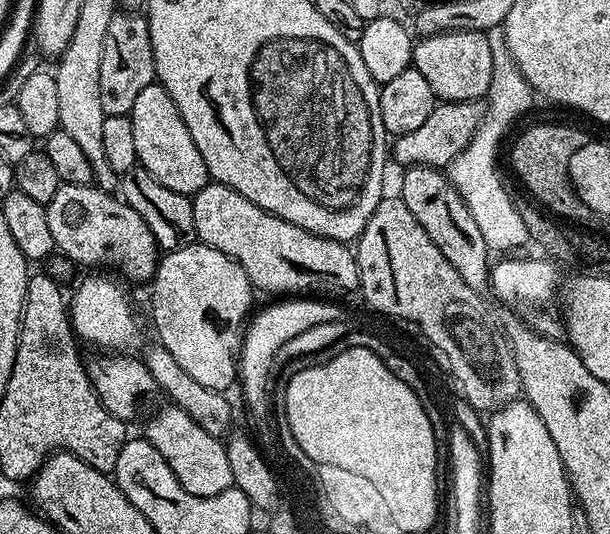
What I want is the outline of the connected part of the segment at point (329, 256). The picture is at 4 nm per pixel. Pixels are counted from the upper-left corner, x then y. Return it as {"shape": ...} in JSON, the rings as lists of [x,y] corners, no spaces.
{"shape":[[[210,181],[196,195],[191,196],[191,201],[192,208],[194,209],[194,229],[196,230],[197,240],[205,243],[208,247],[218,249],[218,253],[226,253],[226,257],[230,257],[246,273],[246,277],[252,282],[253,288],[255,288],[257,292],[269,291],[272,297],[340,297],[336,295],[348,295],[352,290],[355,292],[357,288],[359,288],[360,270],[356,264],[356,255],[349,244],[336,243],[333,239],[315,235],[306,229],[302,229],[298,225],[290,225],[290,221],[282,221],[282,217],[271,215],[266,209],[262,209],[258,205],[246,201],[246,197],[242,197],[242,193],[238,193],[234,189],[230,189],[226,185],[215,181]]]}

